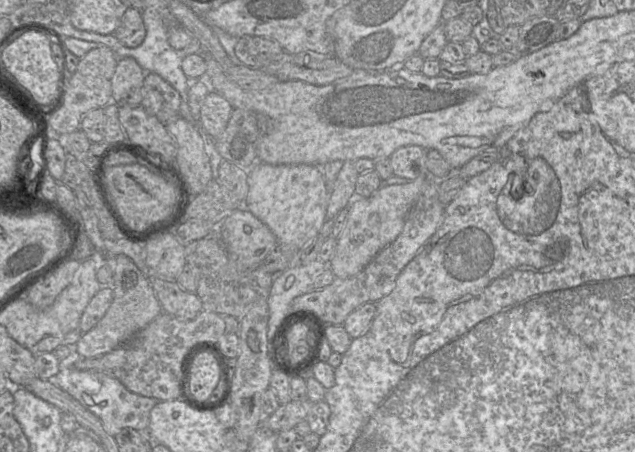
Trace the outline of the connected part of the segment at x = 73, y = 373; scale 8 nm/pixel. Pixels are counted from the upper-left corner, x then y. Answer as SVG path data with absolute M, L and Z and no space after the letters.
M76 353L60 361L60 371L54 382L76 399L85 409L96 415L105 431L116 436L124 428L132 428L148 436L150 412L159 400L129 391L119 380L98 371L81 371L74 368L81 358Z

